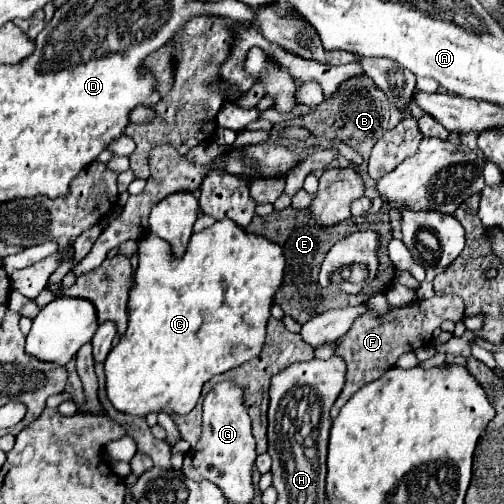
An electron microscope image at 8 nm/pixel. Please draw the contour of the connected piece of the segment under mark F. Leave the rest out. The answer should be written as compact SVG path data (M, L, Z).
M380 292L380 294L370 296L366 300L366 306L368 306L368 310L356 318L352 328L344 336L334 340L334 344L336 344L334 354L344 358L348 372L346 372L346 384L330 410L332 418L336 418L340 408L350 400L350 396L356 390L360 390L368 382L376 380L378 376L382 376L386 370L394 368L402 354L428 346L432 340L432 332L444 320L458 322L464 318L464 302L460 300L460 296L454 296L454 294L452 296L432 296L428 300L416 300L406 306L394 308L386 302L386 296Z

